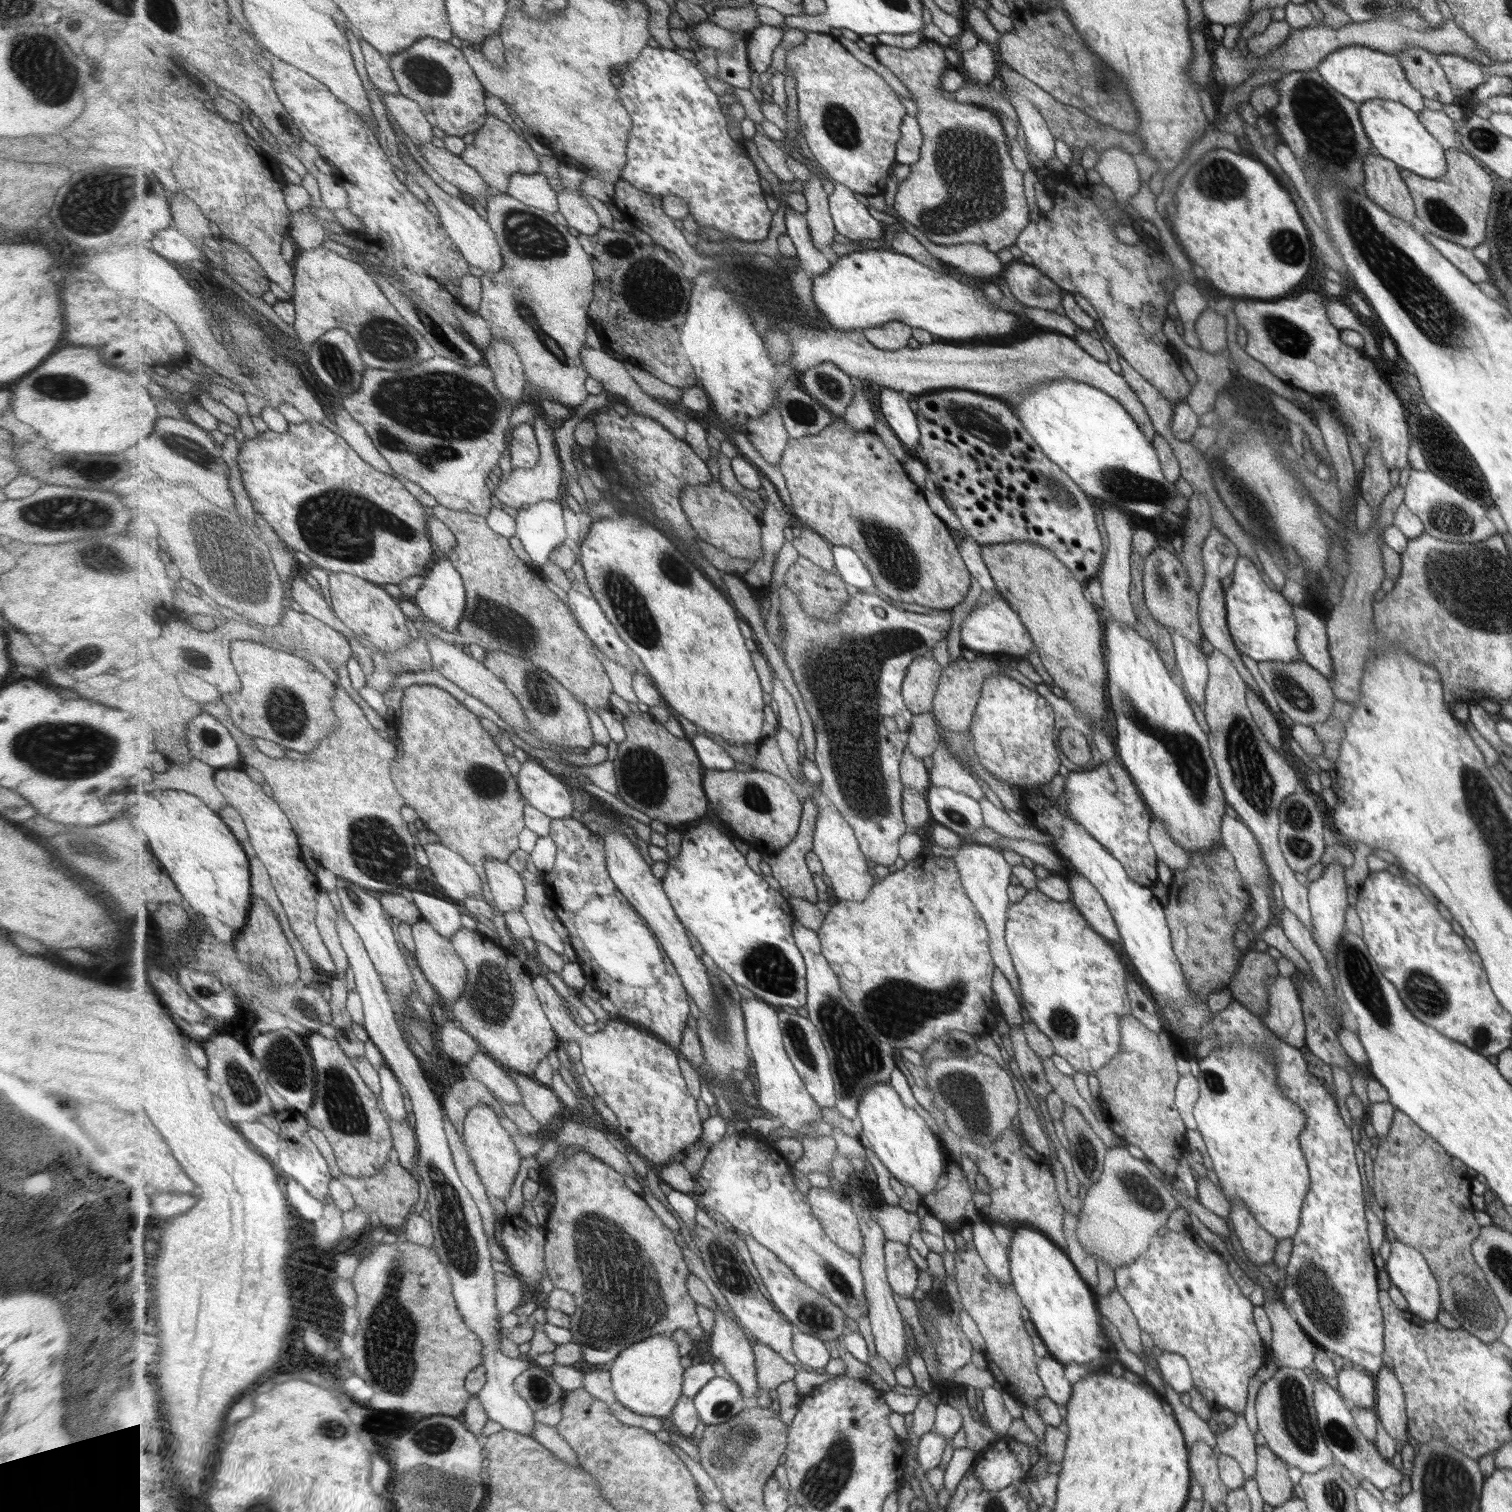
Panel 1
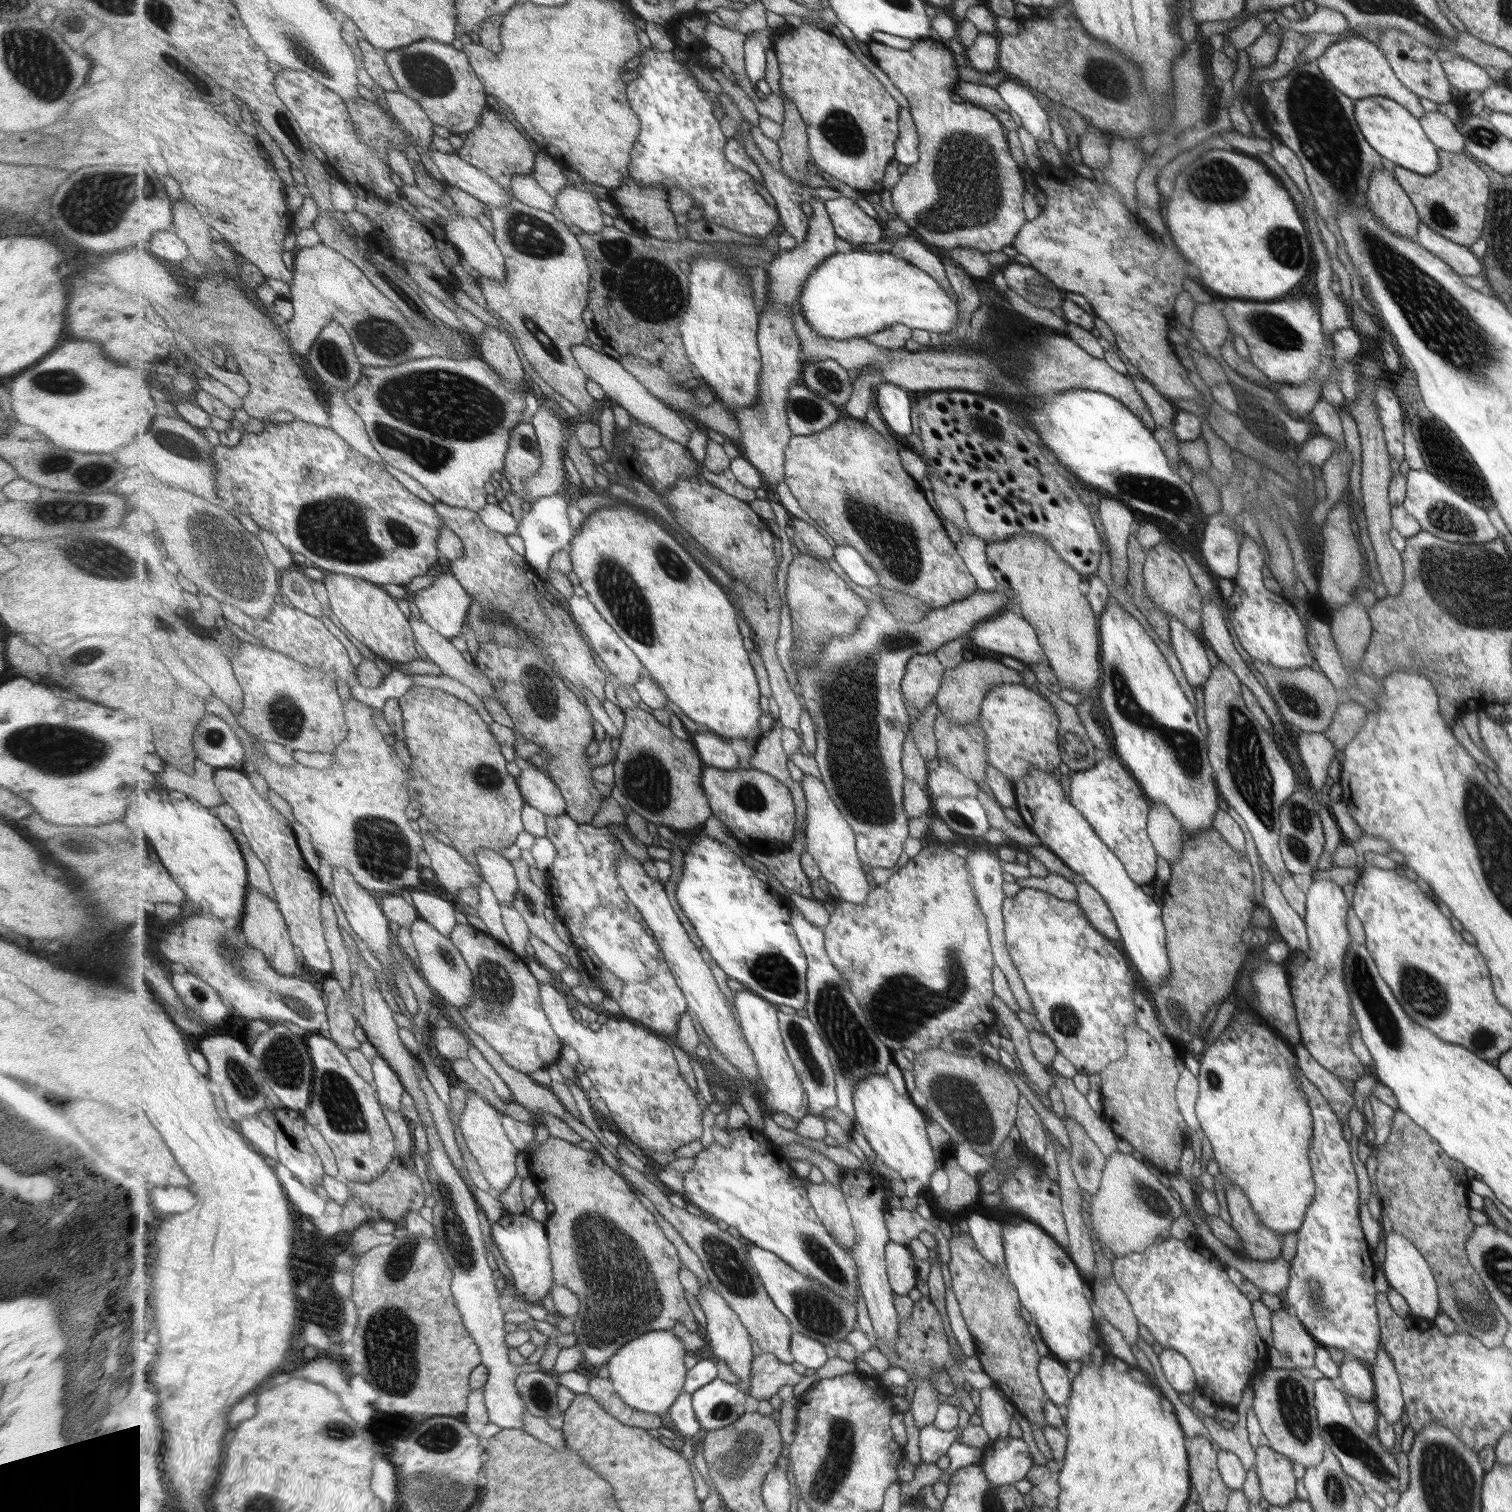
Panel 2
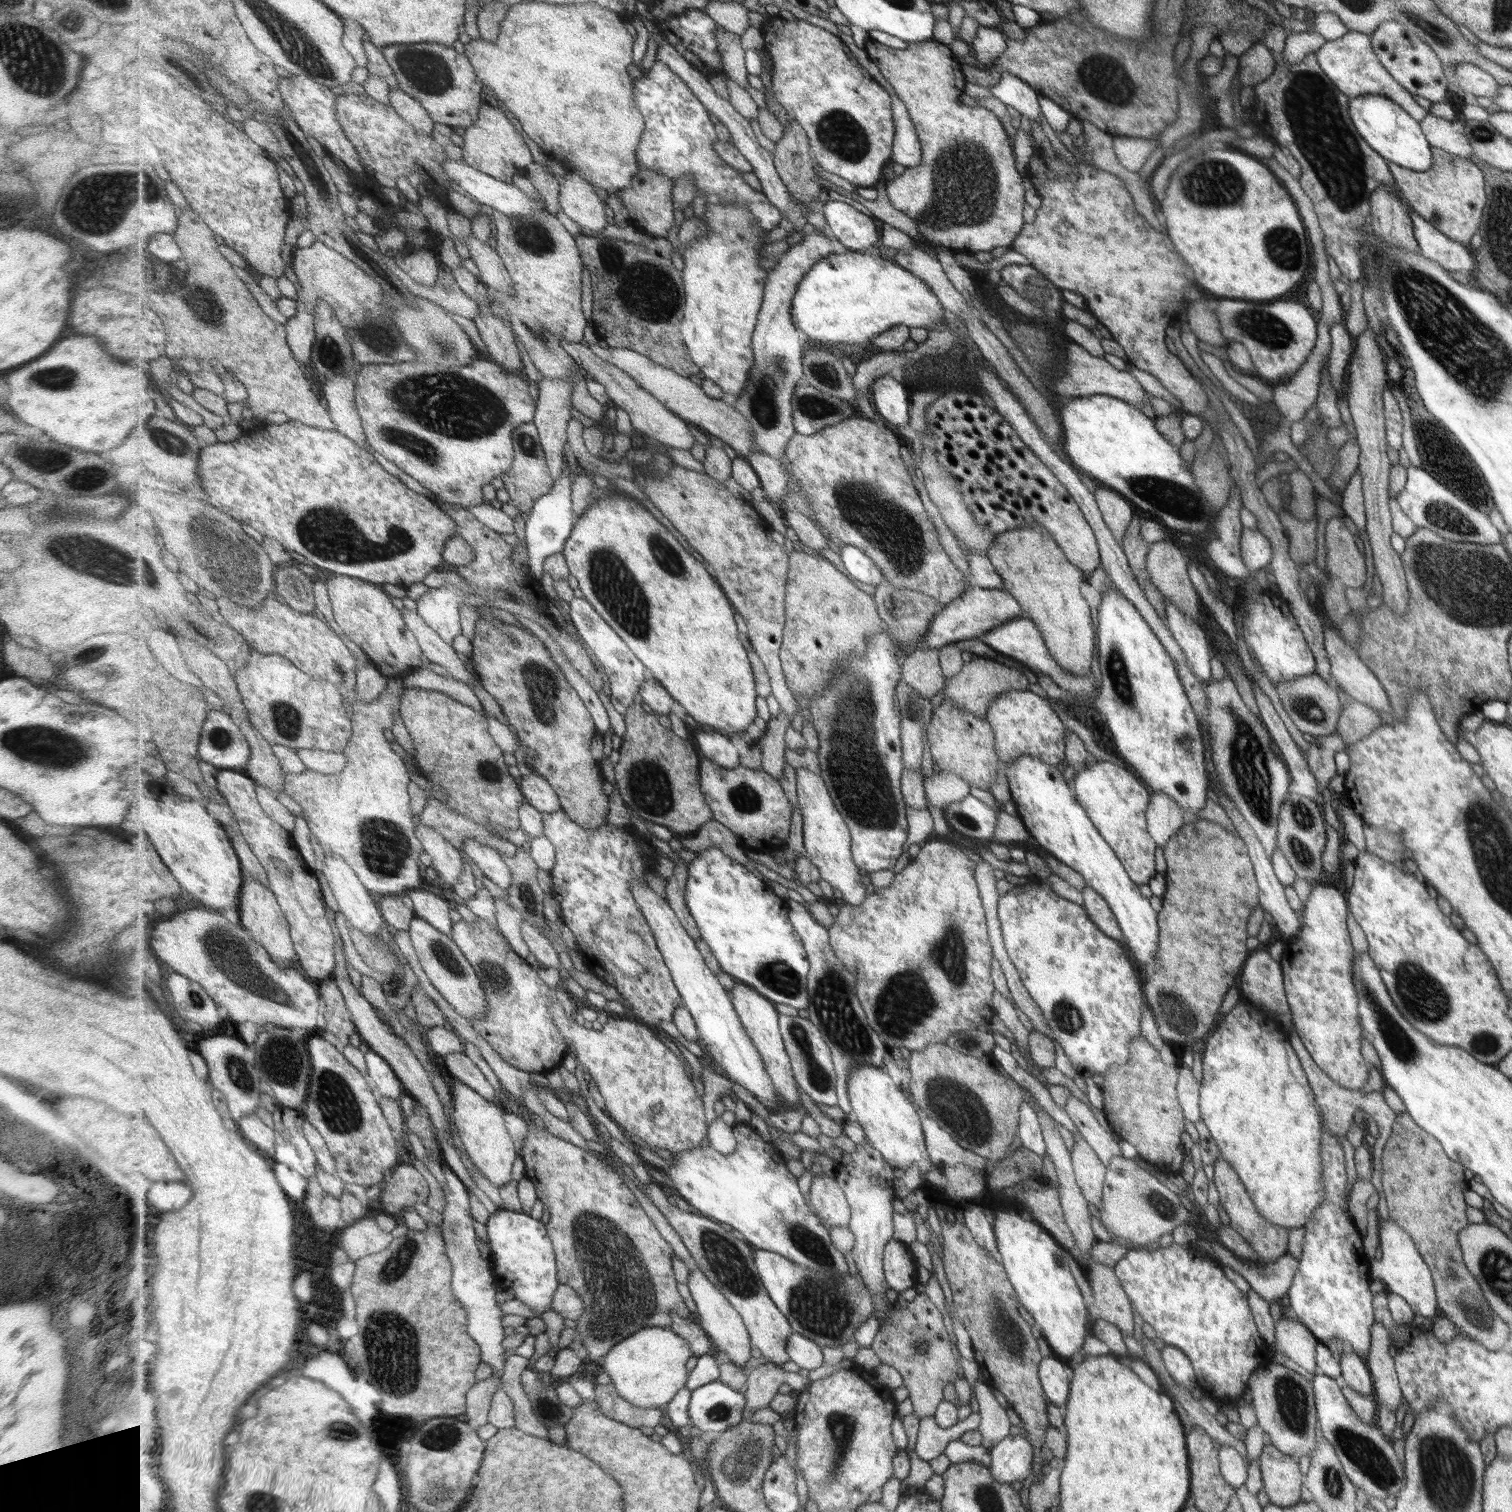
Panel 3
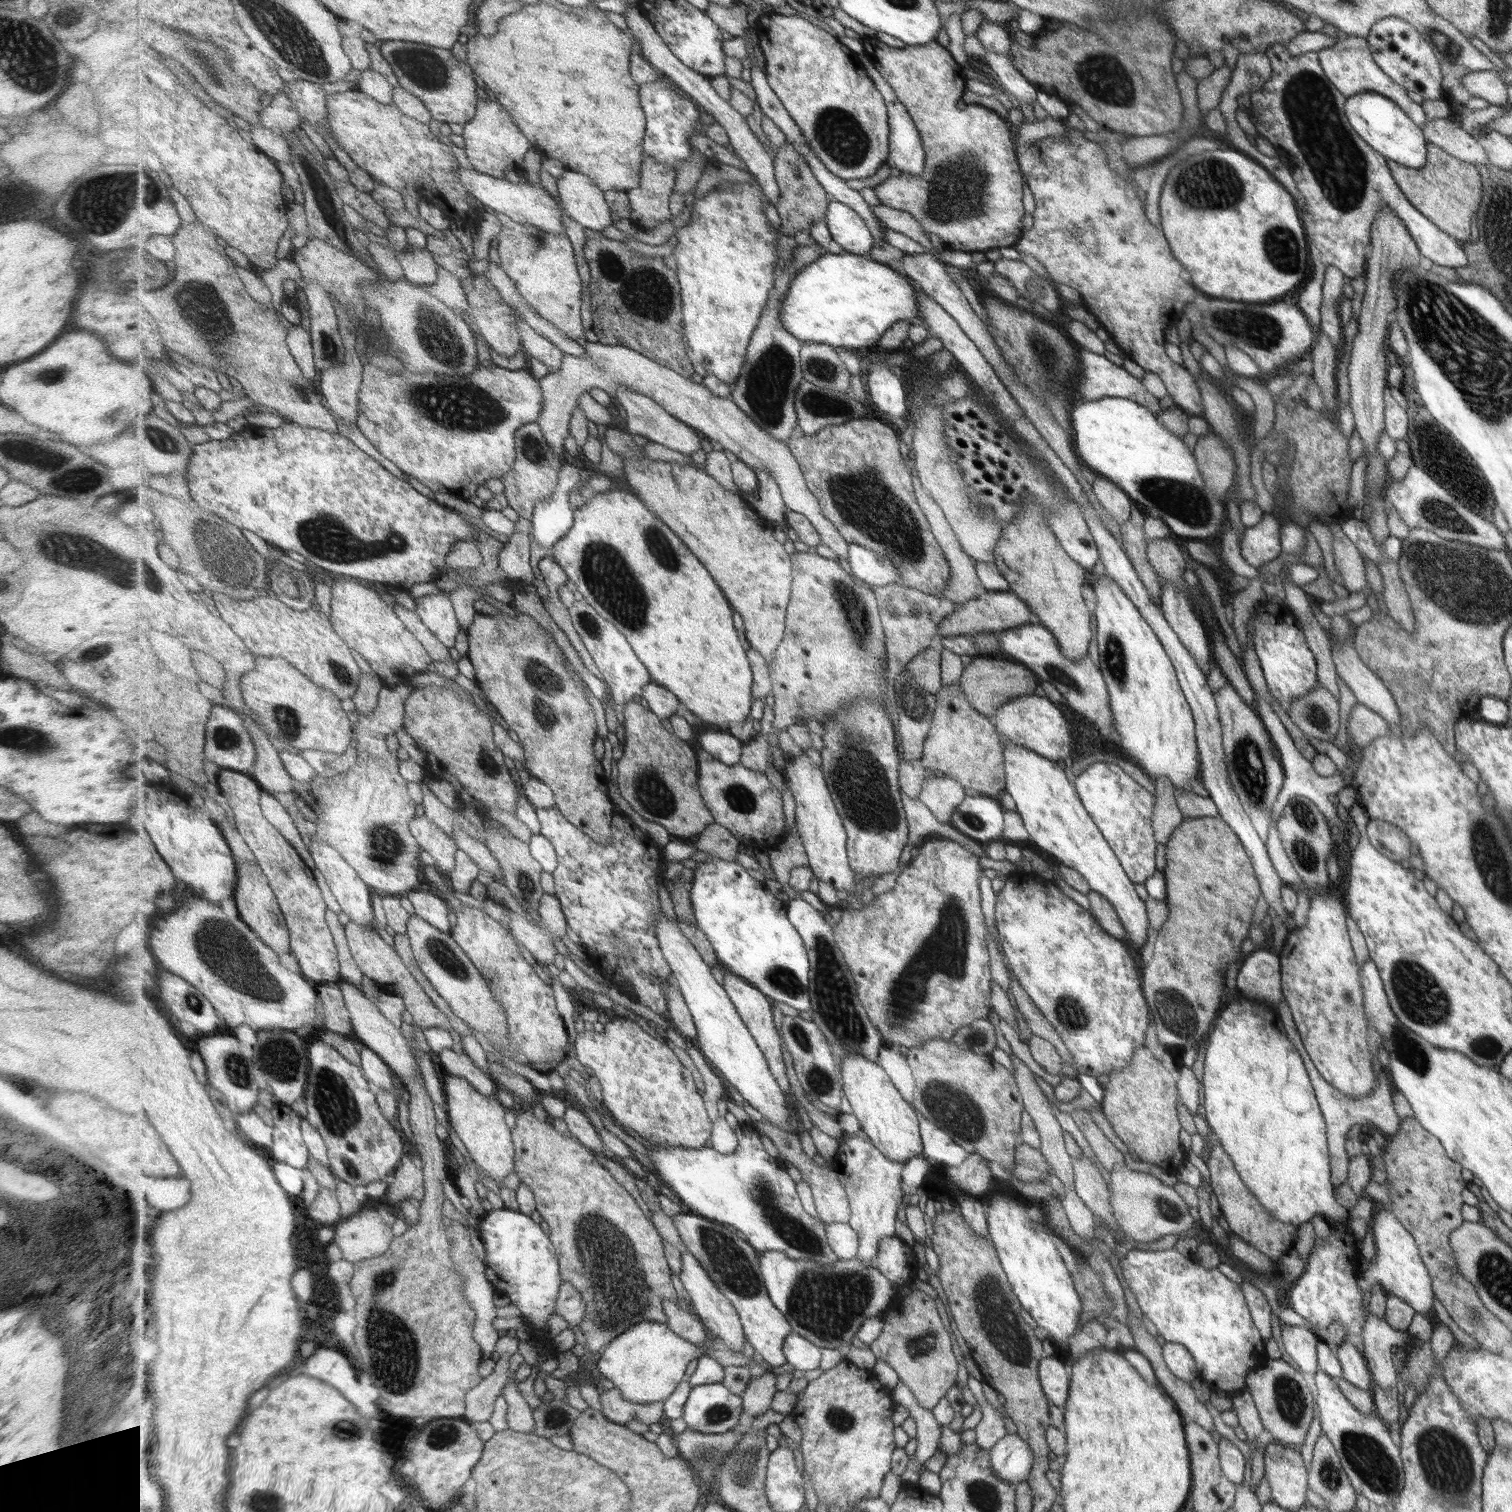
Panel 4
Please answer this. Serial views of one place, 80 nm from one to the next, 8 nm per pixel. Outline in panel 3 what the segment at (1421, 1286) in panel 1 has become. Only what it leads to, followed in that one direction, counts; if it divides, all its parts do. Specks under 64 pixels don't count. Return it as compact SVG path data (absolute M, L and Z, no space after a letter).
M1391 1219L1378 1220L1378 1247L1381 1258L1374 1260L1370 1270L1370 1279L1380 1280L1385 1290L1403 1298L1414 1314L1433 1319L1438 1316L1436 1291L1430 1269L1423 1258L1419 1258L1413 1239L1398 1223Z

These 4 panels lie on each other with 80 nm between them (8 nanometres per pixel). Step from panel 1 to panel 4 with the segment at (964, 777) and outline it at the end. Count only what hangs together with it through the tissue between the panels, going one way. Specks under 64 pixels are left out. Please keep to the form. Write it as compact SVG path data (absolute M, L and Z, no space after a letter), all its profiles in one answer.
M927 777L922 784L918 796L939 819L941 824L949 824L953 811L965 798L963 787L953 779L943 777Z

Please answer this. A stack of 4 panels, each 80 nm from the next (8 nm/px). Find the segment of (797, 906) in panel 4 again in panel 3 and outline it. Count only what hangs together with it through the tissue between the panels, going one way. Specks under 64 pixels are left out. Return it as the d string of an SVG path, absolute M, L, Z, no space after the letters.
M788 900L791 906L791 923L795 925L798 934L806 947L810 959L810 973L808 974L808 991L810 994L809 1019L815 1026L821 1028L826 1042L832 1050L836 1073L838 1074L837 1098L839 1108L849 1118L854 1117L850 1091L848 1090L850 1072L859 1065L884 1066L885 1055L889 1046L880 1037L880 1034L870 1026L866 1011L861 1005L857 994L857 977L844 965L844 962L835 954L831 946L830 930L821 926L807 906L801 902Z

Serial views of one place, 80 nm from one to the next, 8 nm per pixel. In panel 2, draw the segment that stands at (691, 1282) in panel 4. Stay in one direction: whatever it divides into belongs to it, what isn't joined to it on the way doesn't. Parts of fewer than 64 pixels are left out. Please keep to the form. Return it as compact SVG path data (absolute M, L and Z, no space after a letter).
M702 1285L698 1294L700 1305L703 1307L707 1315L706 1331L708 1332L709 1344L712 1347L713 1354L721 1361L725 1362L734 1374L739 1376L739 1380L747 1386L745 1394L750 1395L751 1392L751 1374L753 1370L753 1362L756 1356L753 1356L753 1348L751 1348L751 1335L747 1327L743 1324L742 1318L735 1312L732 1306L713 1288Z

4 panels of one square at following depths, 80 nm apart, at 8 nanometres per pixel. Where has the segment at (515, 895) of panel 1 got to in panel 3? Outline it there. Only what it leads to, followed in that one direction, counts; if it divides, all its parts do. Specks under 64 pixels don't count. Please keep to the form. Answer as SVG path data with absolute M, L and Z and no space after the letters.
M465 839L462 850L489 881L509 894L513 875L511 875L509 865L503 860L502 854L497 849L487 847L477 839Z

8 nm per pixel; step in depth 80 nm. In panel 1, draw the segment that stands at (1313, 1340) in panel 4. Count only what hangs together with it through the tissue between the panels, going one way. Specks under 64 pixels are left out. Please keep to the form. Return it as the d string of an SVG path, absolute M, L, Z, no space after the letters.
M1281 1300L1262 1303L1270 1322L1272 1341L1269 1350L1281 1367L1307 1371L1318 1350L1316 1344L1302 1332L1299 1324Z

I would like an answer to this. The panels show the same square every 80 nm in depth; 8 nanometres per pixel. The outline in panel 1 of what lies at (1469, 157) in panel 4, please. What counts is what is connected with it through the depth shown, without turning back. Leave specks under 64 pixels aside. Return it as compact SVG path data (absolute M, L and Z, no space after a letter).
M1423 107L1417 115L1425 129L1441 143L1444 151L1449 148L1461 148L1452 120L1443 111L1431 111Z

